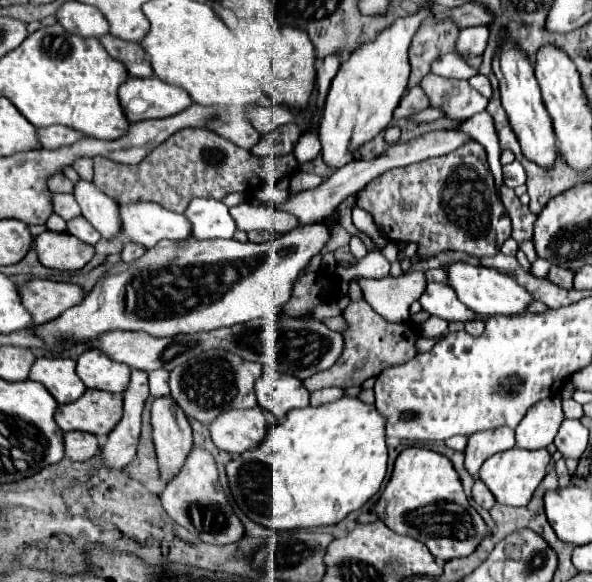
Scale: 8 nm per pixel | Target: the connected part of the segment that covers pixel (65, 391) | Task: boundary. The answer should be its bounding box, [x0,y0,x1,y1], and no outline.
[29,358,87,404]

